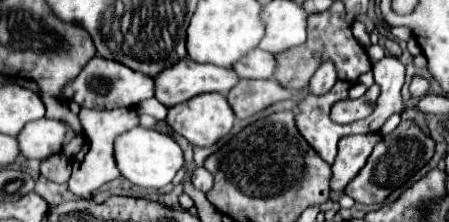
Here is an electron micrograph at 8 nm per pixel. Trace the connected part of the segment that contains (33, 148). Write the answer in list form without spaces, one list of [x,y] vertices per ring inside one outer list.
[[[41,118],[37,122],[29,122],[19,134],[19,148],[21,154],[27,158],[49,158],[59,154],[65,144],[67,126],[57,120]]]

